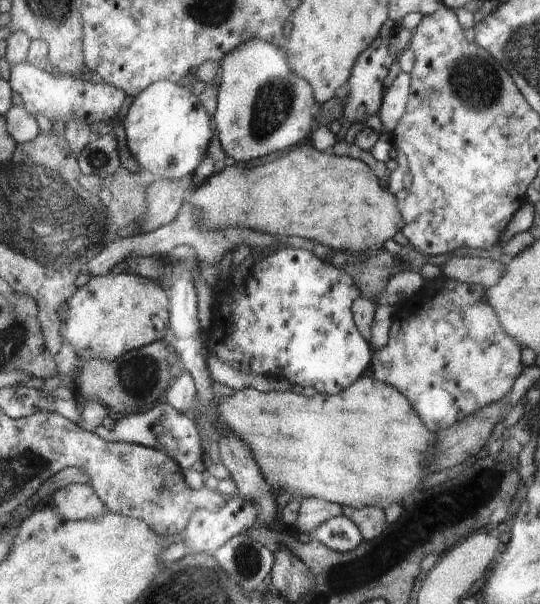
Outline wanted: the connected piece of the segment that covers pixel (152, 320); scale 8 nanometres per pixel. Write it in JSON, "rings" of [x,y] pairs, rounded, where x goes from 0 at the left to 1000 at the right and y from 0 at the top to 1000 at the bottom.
{"rings":[[[198,450],[193,457],[170,459],[167,467],[137,483],[137,490],[128,497],[126,502],[122,502],[124,512],[119,540],[120,561],[135,573],[148,599],[163,594],[185,594],[187,598],[206,598],[219,594],[222,589],[230,588],[235,583],[252,581],[254,578],[269,575],[272,570],[283,568],[285,565],[304,563],[307,546],[315,540],[311,497],[311,487],[306,483],[306,478],[296,474],[294,467],[280,465],[278,462],[272,462],[270,459],[259,455],[248,455],[241,452],[213,455],[207,450]]]}

